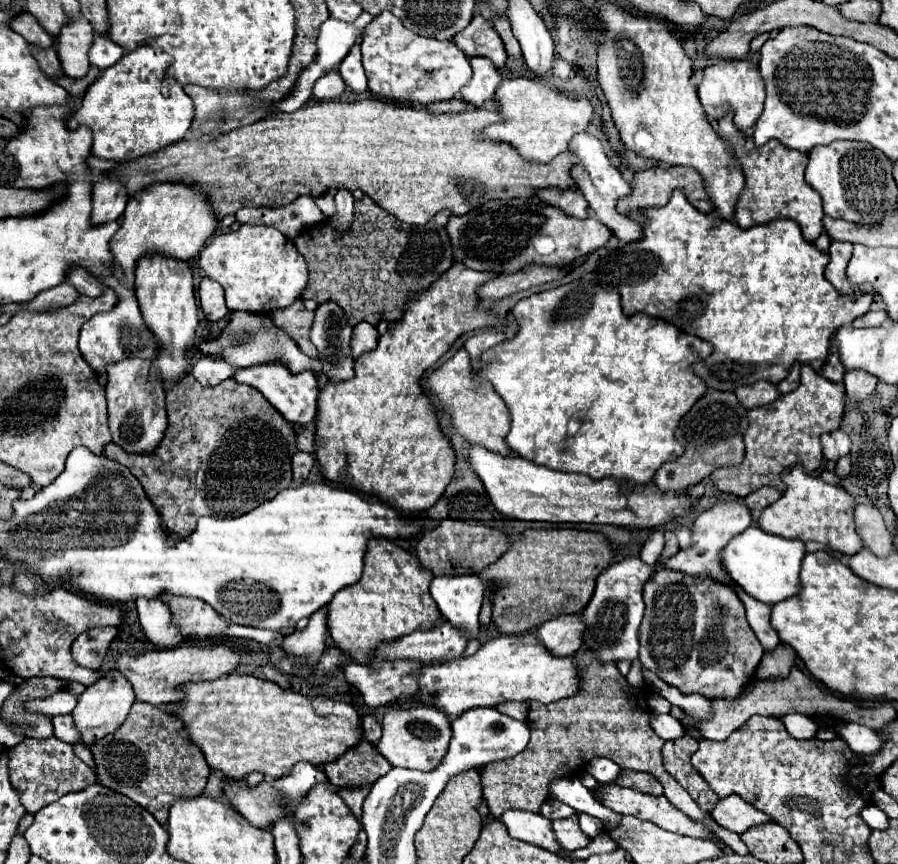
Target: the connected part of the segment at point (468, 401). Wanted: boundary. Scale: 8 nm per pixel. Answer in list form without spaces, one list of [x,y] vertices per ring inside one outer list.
[[[458,349],[454,353],[454,357],[450,357],[436,371],[432,371],[432,375],[428,377],[428,387],[440,399],[442,409],[450,419],[452,433],[466,437],[470,443],[480,443],[494,453],[500,453],[500,455],[510,453],[510,449],[504,441],[504,437],[510,429],[508,409],[506,409],[504,401],[500,401],[500,395],[496,395],[492,385],[486,385],[486,383],[474,385],[472,383],[470,357],[464,349]]]

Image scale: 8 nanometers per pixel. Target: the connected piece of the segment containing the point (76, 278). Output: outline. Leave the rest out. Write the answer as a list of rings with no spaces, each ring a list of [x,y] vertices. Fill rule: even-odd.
[[[70,267],[70,271],[66,273],[66,281],[72,283],[78,289],[78,293],[88,297],[98,297],[102,293],[100,283],[82,267]]]

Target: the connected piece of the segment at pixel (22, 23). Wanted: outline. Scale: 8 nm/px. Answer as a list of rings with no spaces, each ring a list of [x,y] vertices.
[[[22,13],[16,17],[16,21],[12,21],[10,25],[16,33],[20,33],[28,43],[40,47],[40,49],[48,49],[54,39],[42,29],[42,25],[38,25],[38,21],[30,15],[30,13]]]

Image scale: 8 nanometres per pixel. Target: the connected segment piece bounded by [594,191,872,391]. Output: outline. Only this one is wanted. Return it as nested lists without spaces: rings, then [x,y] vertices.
[[[674,191],[664,207],[650,211],[648,221],[642,227],[642,239],[626,243],[598,261],[594,281],[618,289],[624,315],[630,317],[646,313],[650,317],[664,319],[684,333],[708,341],[712,345],[712,355],[698,365],[694,363],[692,371],[706,383],[708,389],[734,391],[740,385],[752,385],[762,379],[776,385],[788,375],[792,363],[796,361],[820,371],[826,363],[832,333],[868,313],[872,295],[848,299],[854,295],[846,279],[852,243],[832,241],[828,255],[818,251],[814,243],[804,241],[800,227],[792,219],[776,219],[768,225],[740,229],[736,223],[700,213],[686,201],[682,191]]]

